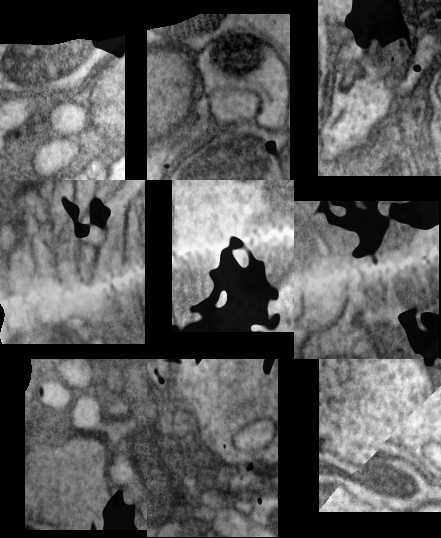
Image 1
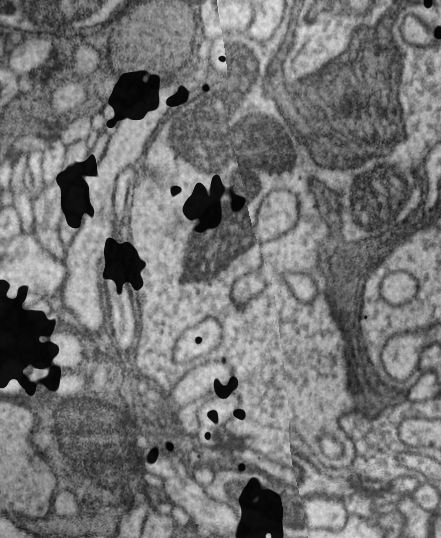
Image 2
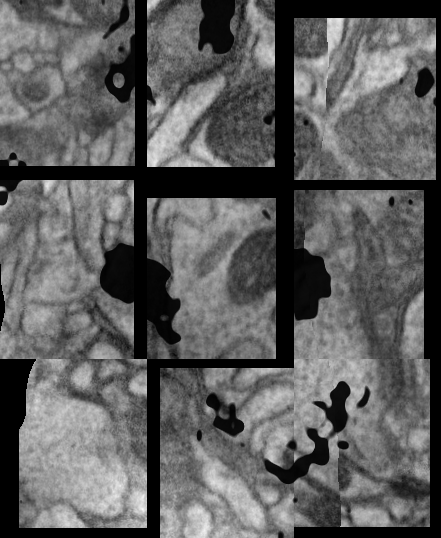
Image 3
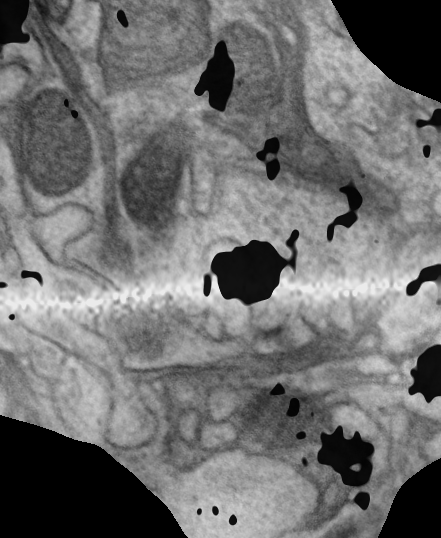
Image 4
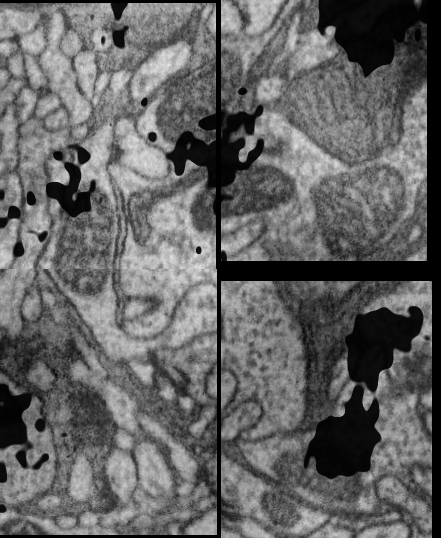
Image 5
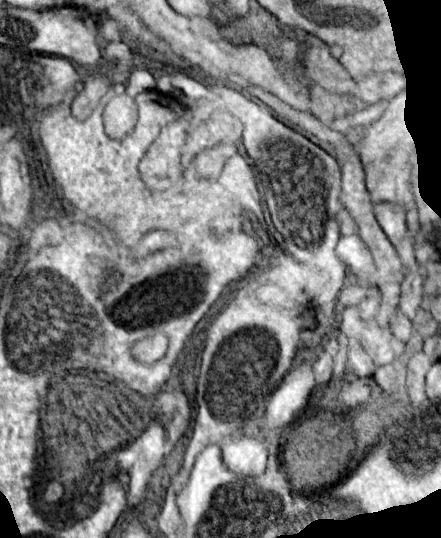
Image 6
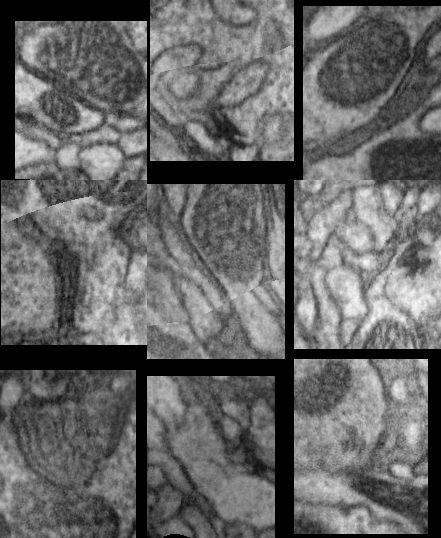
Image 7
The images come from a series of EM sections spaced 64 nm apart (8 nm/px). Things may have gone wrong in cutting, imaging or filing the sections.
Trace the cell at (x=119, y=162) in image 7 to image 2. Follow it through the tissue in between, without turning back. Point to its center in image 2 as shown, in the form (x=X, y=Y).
(x=321, y=512)

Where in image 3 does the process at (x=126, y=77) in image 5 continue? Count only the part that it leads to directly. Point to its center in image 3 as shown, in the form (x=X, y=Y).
(x=160, y=103)

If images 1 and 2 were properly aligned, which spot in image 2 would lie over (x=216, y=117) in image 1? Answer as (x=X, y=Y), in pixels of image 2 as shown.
(x=214, y=69)

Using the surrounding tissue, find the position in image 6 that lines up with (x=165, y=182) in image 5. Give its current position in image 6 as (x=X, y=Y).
(x=247, y=282)

